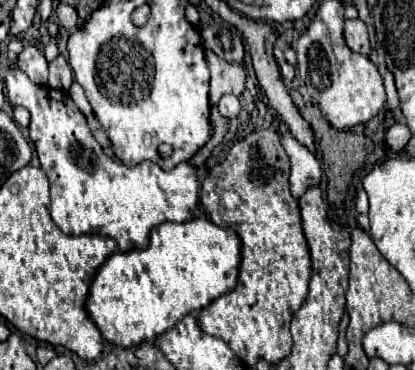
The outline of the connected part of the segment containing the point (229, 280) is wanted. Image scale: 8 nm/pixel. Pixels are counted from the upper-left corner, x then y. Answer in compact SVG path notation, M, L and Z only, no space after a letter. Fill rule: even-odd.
M209 219L163 223L151 231L151 239L145 249L113 253L99 267L89 287L85 311L101 331L103 339L123 349L135 349L143 341L153 341L155 337L171 329L185 315L201 311L213 299L231 291L237 285L239 261L241 261L241 241L235 235L235 231L217 227Z

